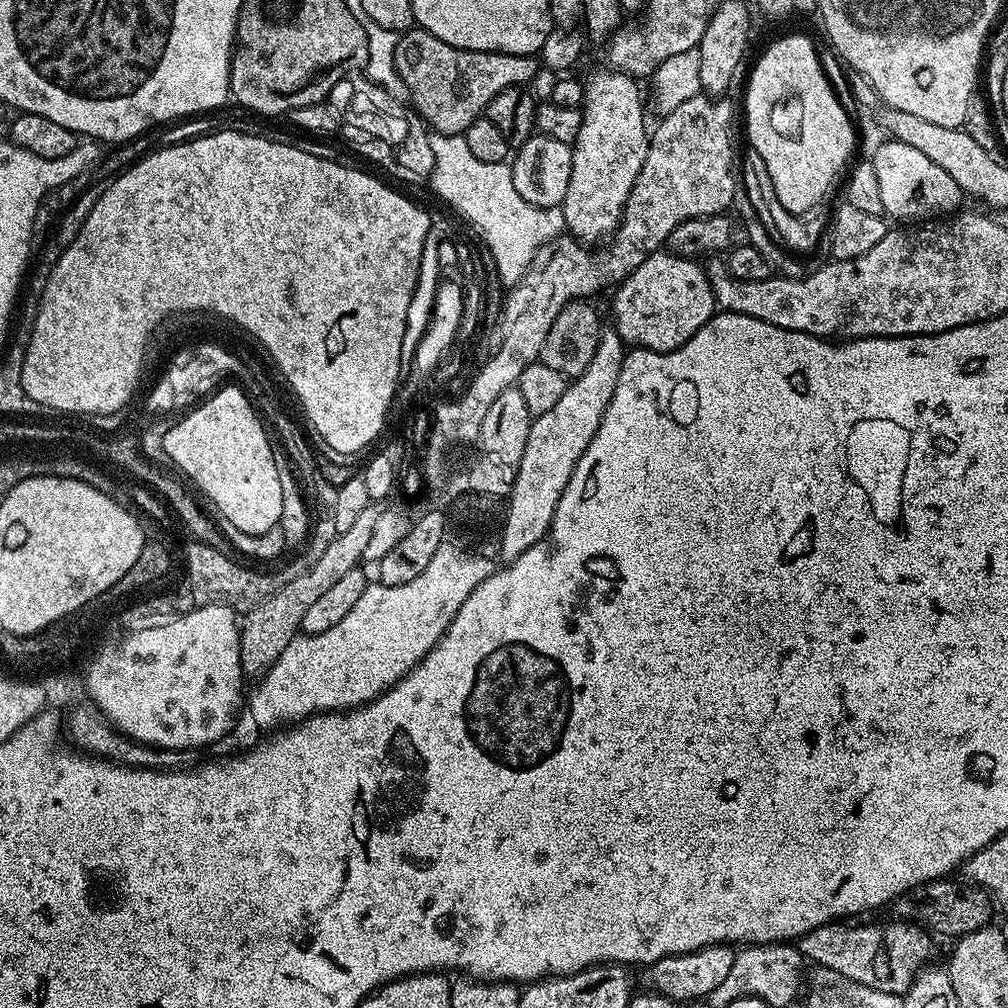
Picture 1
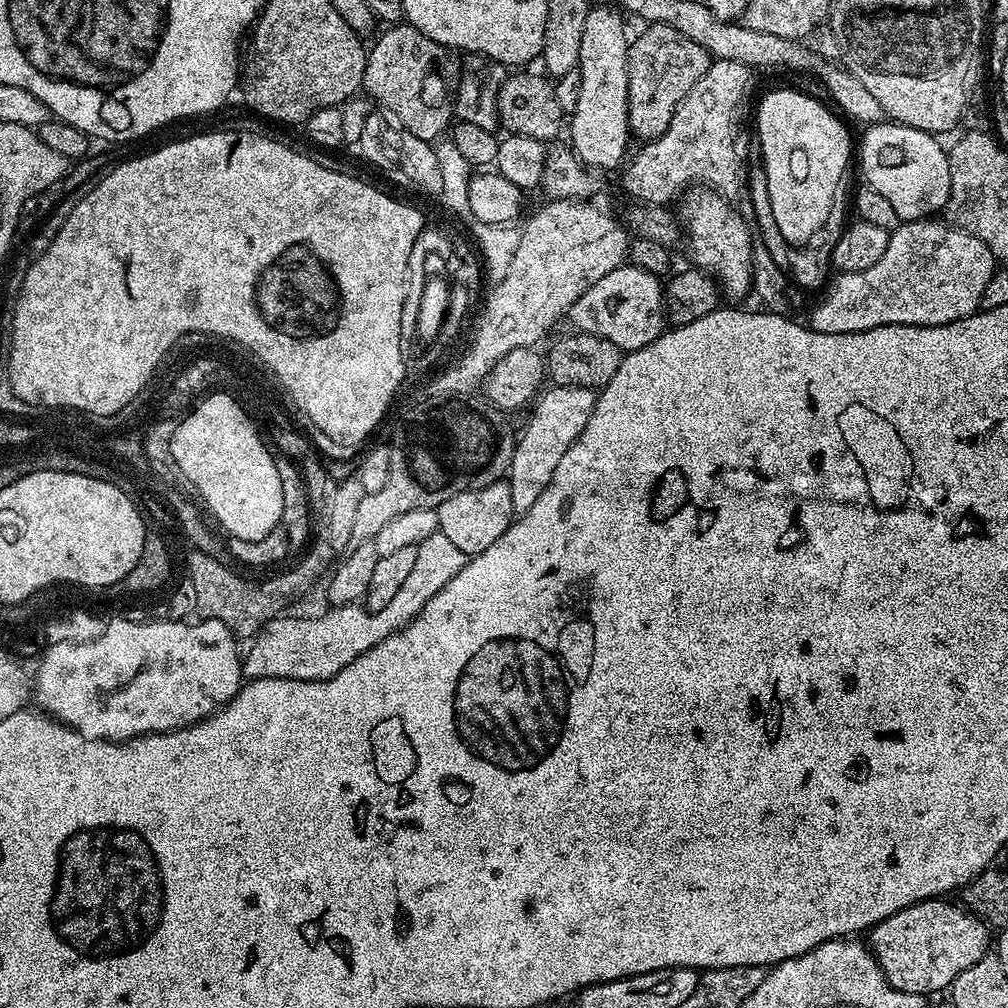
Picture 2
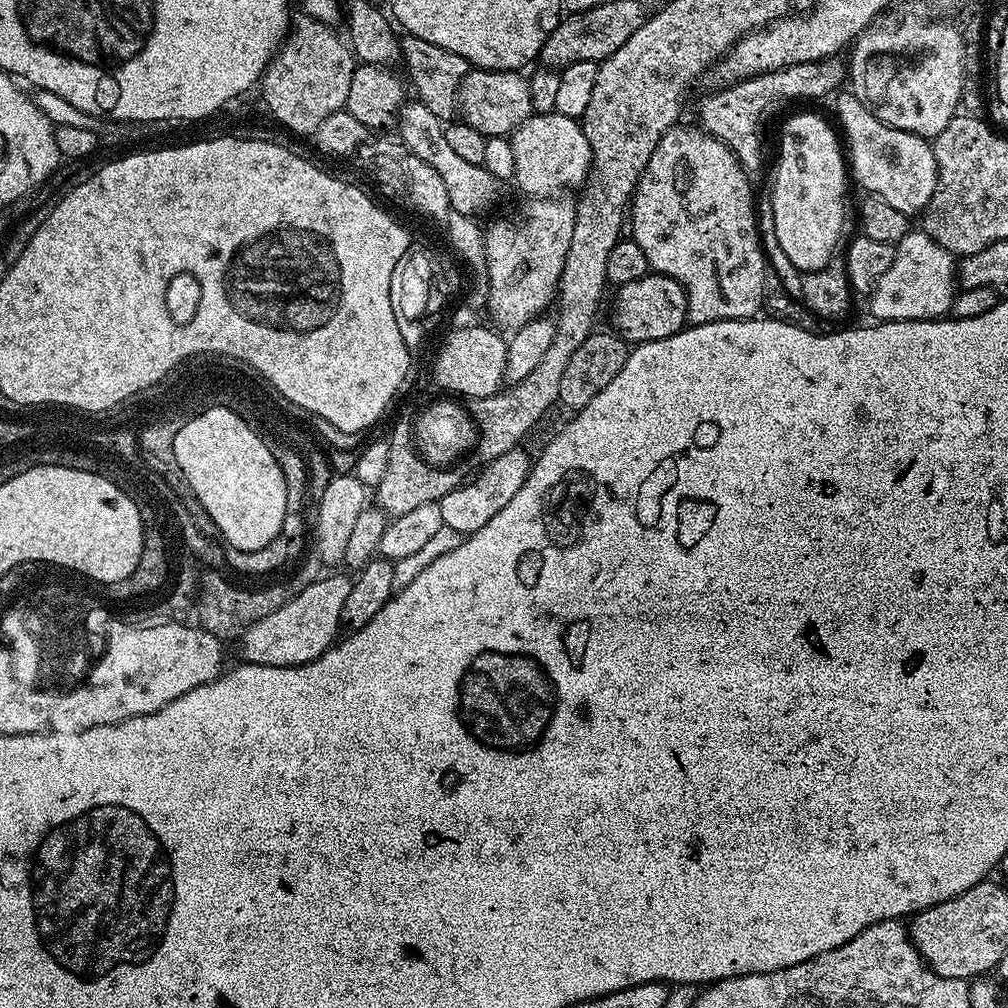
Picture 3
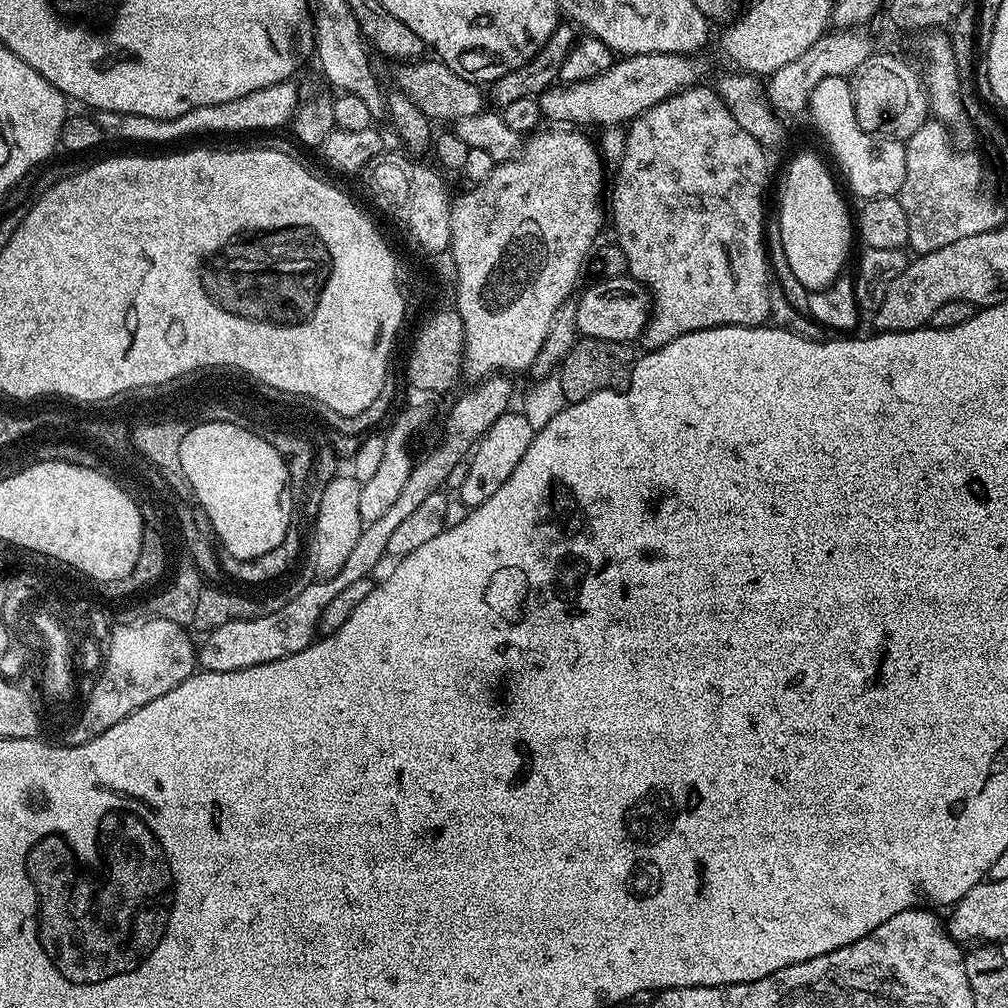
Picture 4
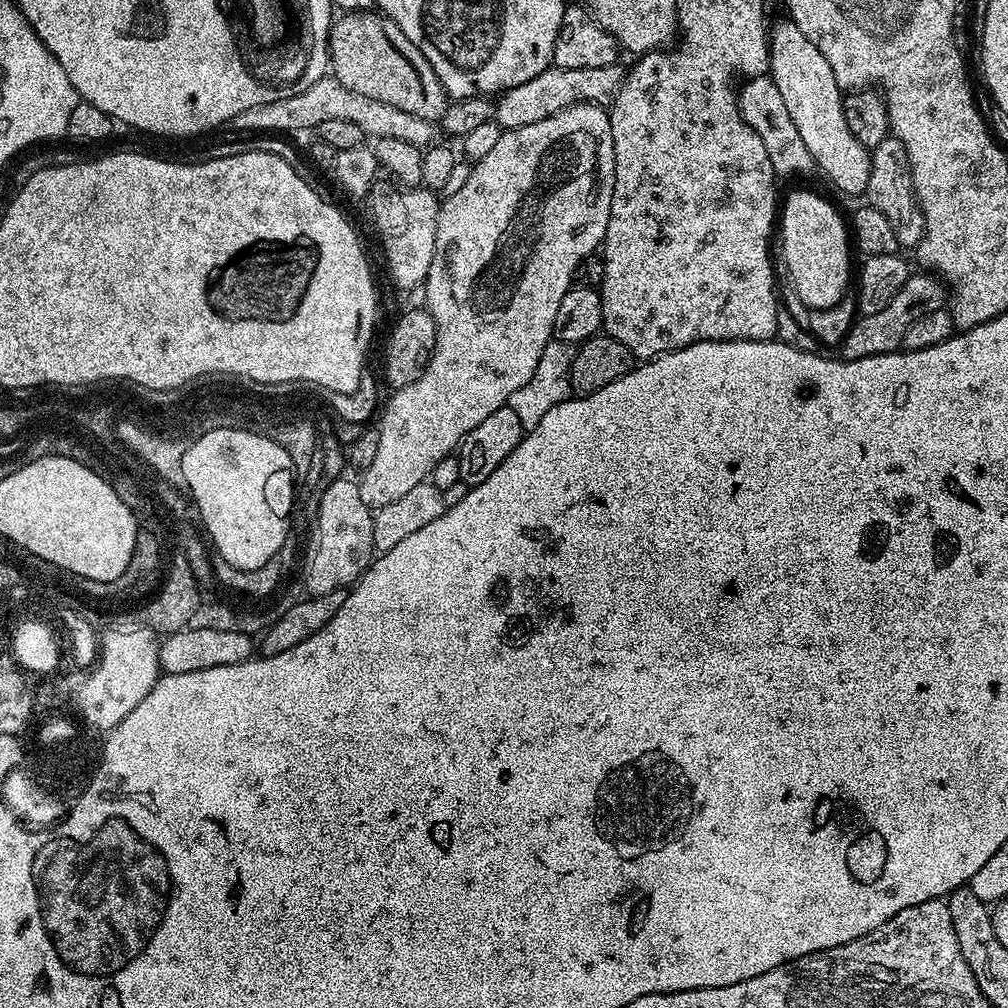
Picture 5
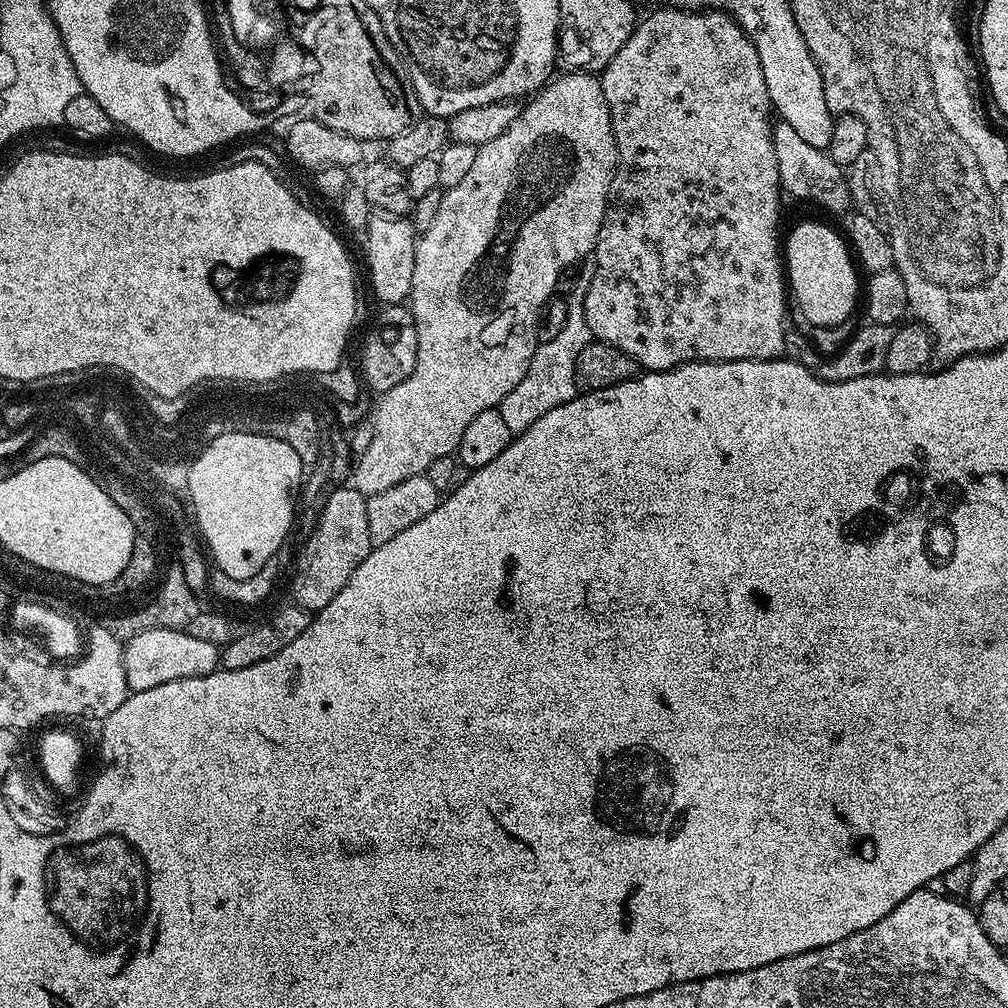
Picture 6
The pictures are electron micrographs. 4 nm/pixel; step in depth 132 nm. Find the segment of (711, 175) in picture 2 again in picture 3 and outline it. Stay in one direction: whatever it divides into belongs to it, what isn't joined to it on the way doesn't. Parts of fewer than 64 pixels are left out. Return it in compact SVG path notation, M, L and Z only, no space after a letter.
M829 58L802 62L717 87L717 92L710 93L700 104L699 127L717 136L740 159L745 172L755 174L764 164L764 123L791 100L820 100L827 92L835 93L846 80L845 65L843 68L838 61Z

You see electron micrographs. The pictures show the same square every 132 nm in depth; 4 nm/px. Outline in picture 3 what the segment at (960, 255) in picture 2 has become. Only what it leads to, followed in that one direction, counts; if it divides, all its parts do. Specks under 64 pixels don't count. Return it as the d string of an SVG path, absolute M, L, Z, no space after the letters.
M909 230L894 245L896 253L890 270L878 278L878 286L867 297L871 319L885 320L938 320L952 310L952 300L958 291L958 260L923 230Z

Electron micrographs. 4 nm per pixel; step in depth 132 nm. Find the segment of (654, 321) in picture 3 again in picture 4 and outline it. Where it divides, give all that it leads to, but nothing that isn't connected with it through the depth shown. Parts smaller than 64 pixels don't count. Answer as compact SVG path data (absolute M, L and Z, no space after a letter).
M625 274L597 279L576 304L576 331L583 338L602 338L610 342L636 342L643 337L648 317L652 315L652 297L643 284Z

